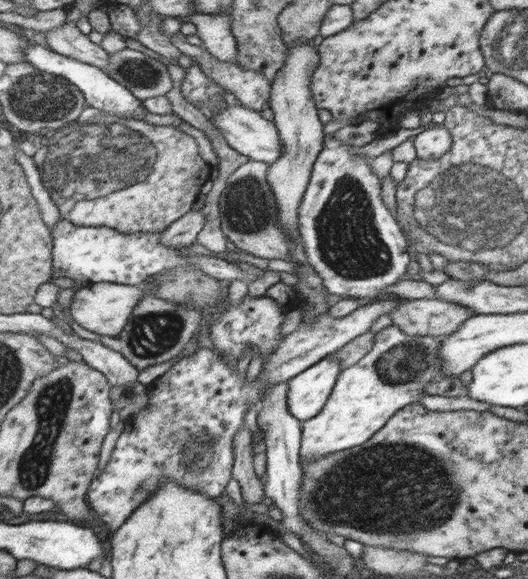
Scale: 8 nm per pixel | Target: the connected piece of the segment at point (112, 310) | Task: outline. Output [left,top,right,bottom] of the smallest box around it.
[71,283,142,337]

